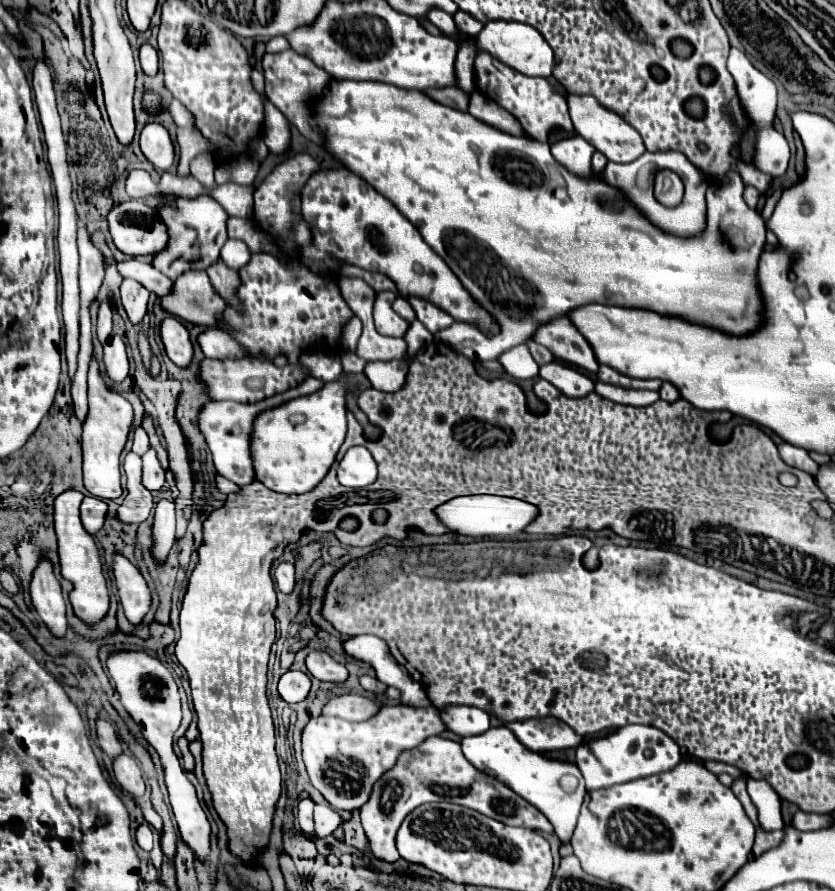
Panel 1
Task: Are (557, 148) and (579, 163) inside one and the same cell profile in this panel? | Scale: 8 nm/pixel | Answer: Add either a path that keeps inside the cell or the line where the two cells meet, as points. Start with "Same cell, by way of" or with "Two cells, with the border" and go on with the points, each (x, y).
Same cell, by way of (577, 163)

